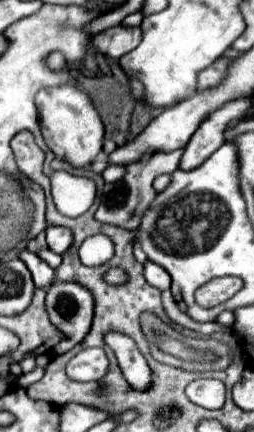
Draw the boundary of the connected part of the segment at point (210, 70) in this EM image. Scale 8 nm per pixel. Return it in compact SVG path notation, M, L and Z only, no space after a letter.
M218 58L212 66L208 66L204 72L200 72L200 76L198 76L198 90L204 90L204 88L220 84L220 80L226 76L226 70L228 70L230 62L232 60L228 60L228 58Z

